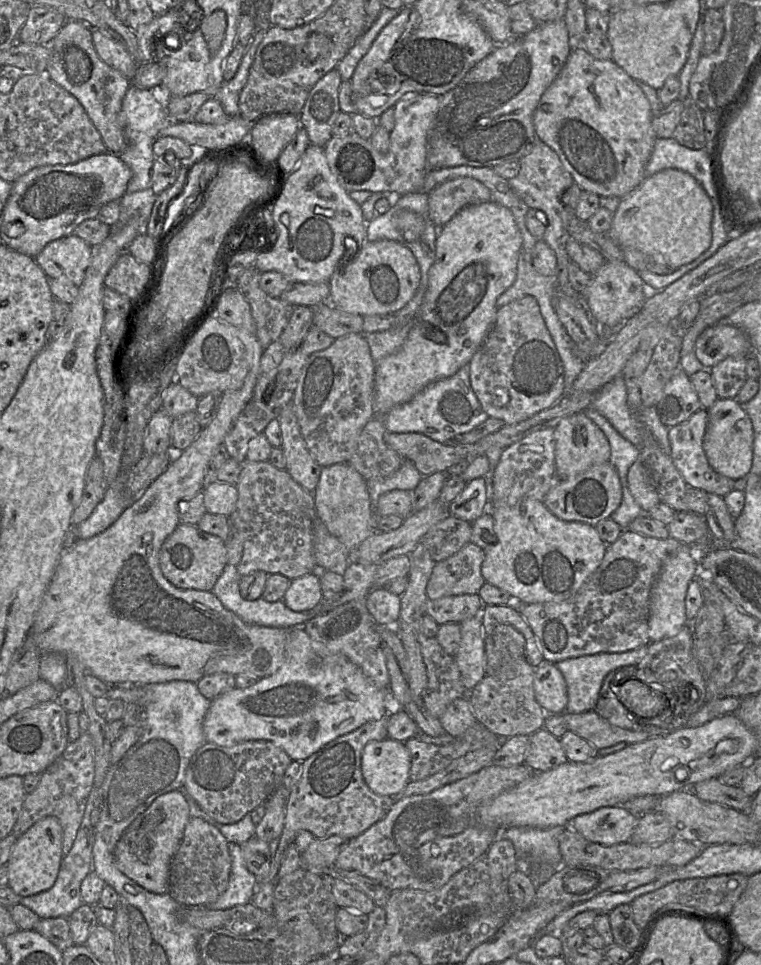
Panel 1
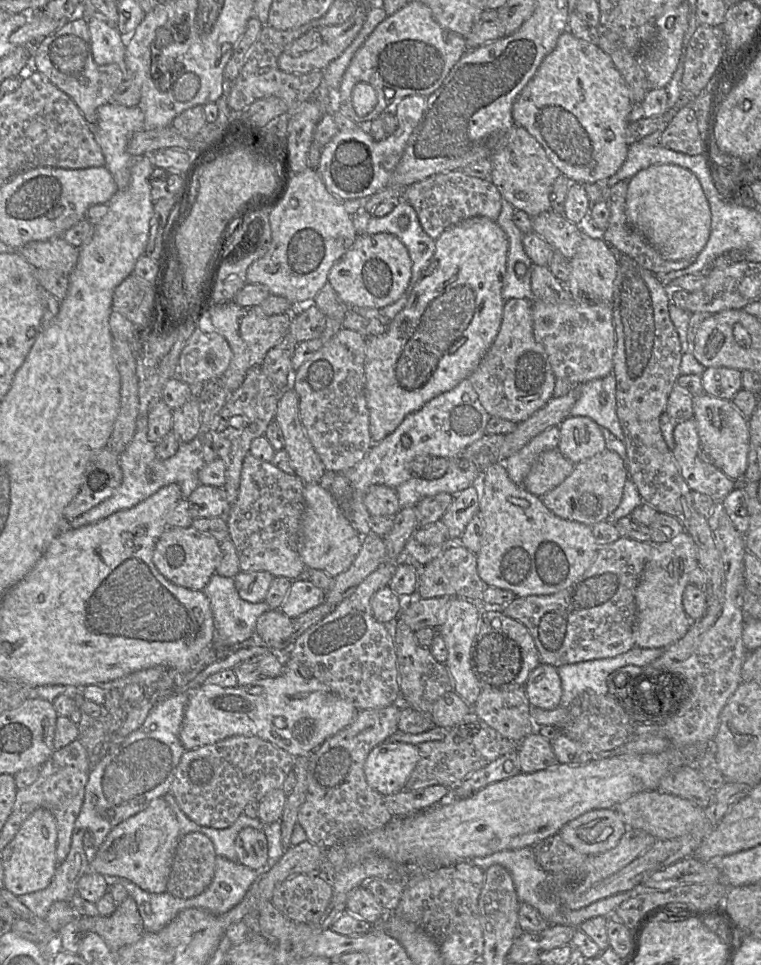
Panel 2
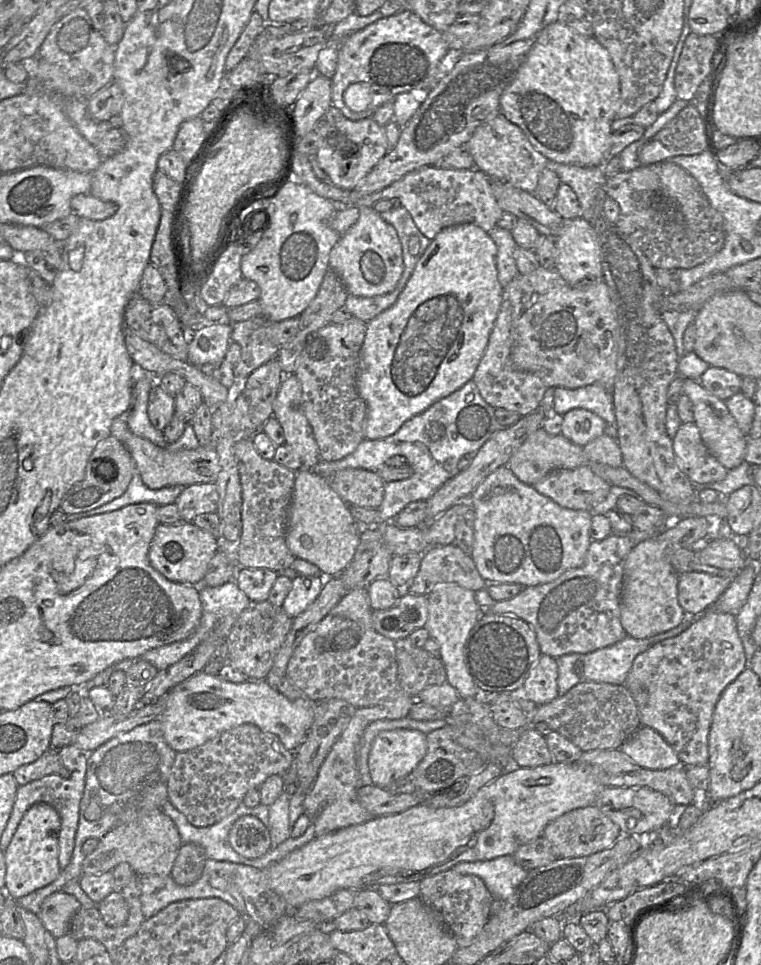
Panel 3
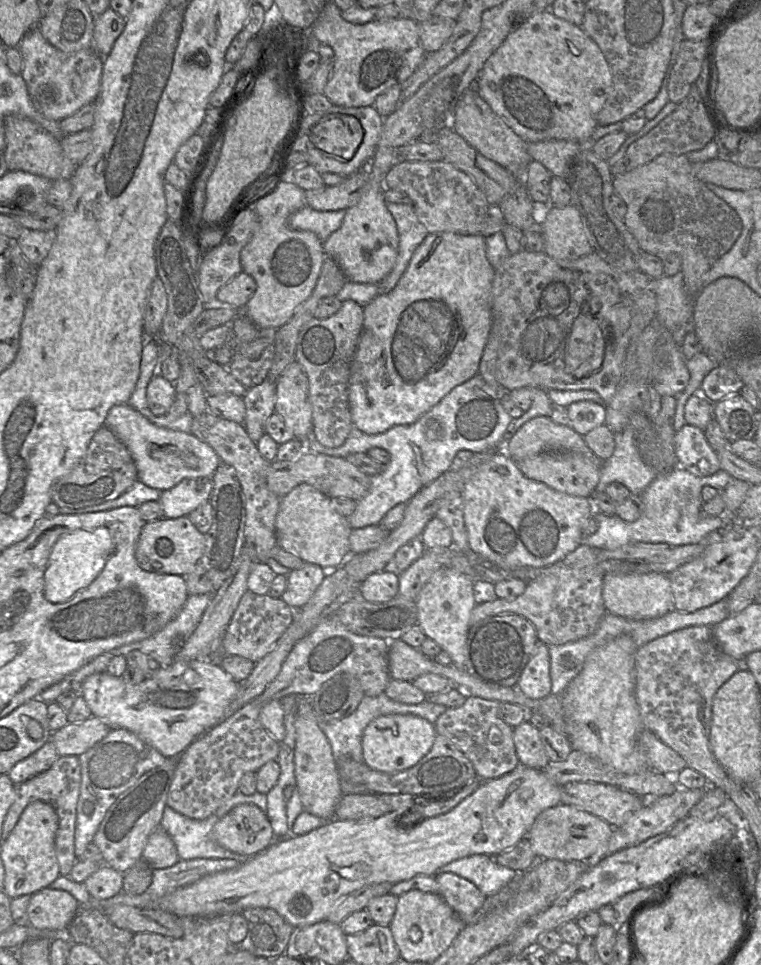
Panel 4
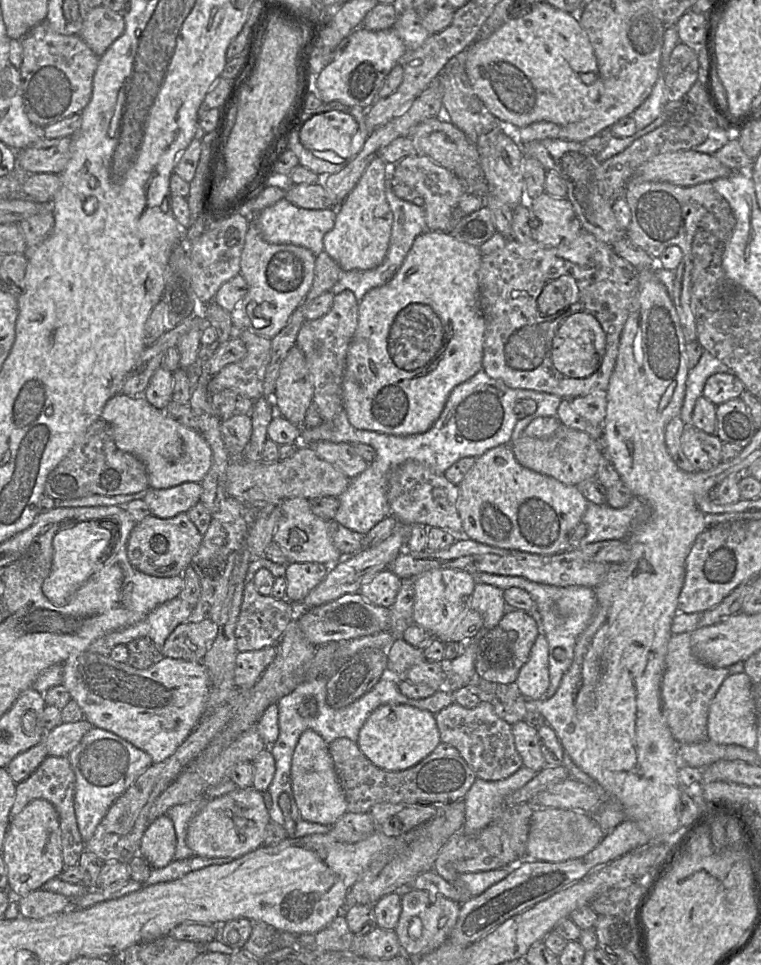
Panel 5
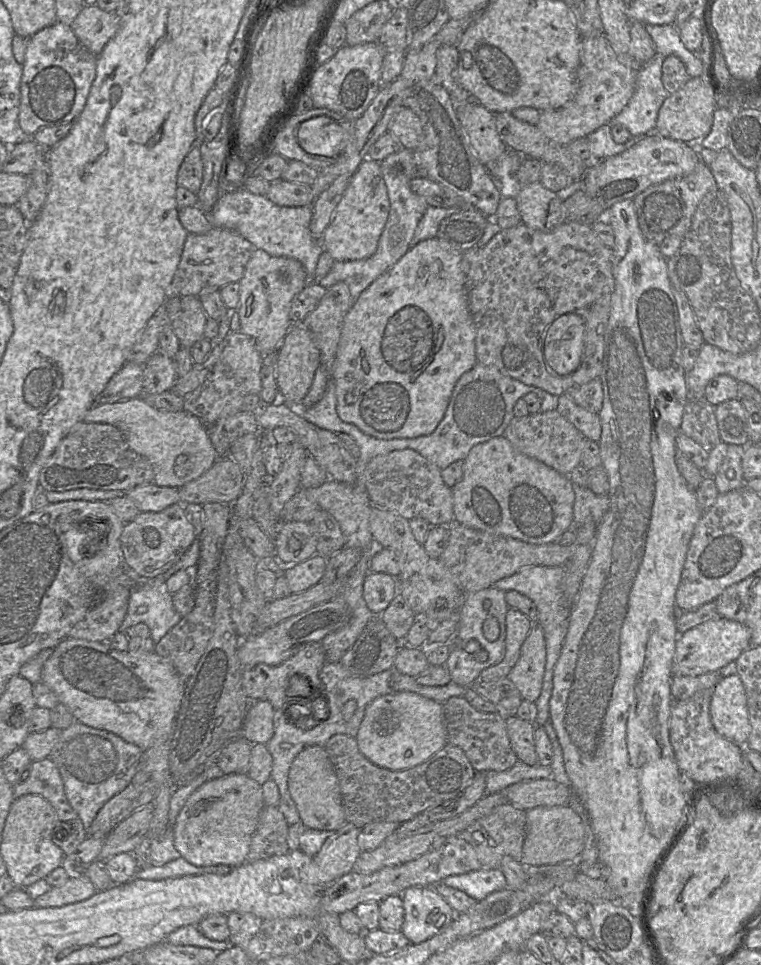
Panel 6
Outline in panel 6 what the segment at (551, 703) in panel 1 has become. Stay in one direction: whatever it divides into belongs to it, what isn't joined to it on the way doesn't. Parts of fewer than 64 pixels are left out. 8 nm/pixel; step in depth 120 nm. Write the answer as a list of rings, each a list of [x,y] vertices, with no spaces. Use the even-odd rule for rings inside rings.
[[[535,622],[523,642],[520,656],[508,674],[521,694],[522,699],[535,702],[542,689],[546,664],[544,633],[538,622]]]

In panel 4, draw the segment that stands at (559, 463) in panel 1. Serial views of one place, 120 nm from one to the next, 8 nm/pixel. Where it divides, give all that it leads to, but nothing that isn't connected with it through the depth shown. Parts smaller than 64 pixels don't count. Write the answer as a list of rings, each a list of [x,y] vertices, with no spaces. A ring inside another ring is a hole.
[[[582,400],[571,403],[566,410],[570,419],[570,427],[581,436],[585,436],[592,429],[605,424],[605,404]]]

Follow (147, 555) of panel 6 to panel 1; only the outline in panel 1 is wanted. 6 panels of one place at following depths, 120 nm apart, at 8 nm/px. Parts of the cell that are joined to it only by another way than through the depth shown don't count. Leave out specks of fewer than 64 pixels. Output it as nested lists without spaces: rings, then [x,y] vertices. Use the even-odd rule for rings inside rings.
[[[180,523],[164,541],[159,563],[163,575],[175,587],[211,591],[227,565],[227,549],[219,537],[201,531],[198,526]]]

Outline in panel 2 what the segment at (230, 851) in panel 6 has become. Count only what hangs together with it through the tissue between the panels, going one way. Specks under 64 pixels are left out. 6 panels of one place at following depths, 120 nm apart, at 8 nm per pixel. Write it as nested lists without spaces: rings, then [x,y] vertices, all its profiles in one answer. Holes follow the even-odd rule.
[[[252,827],[242,829],[236,840],[235,850],[240,864],[253,870],[268,867],[268,839],[263,830]]]

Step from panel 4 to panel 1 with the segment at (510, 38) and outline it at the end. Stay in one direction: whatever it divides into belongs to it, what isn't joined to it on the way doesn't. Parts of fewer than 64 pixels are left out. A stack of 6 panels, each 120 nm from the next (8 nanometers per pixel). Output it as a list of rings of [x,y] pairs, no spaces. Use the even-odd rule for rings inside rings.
[[[583,46],[571,49],[562,70],[542,94],[533,114],[537,138],[552,148],[582,190],[598,196],[624,197],[646,177],[646,164],[654,148],[654,114],[636,81],[612,59],[593,57]]]

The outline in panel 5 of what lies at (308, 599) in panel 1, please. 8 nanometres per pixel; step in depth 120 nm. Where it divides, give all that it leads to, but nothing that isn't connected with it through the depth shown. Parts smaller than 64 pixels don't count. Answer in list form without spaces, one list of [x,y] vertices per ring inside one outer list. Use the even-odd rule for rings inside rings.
[[[288,563],[286,569],[286,600],[294,605],[304,598],[325,578],[330,566],[323,563]]]

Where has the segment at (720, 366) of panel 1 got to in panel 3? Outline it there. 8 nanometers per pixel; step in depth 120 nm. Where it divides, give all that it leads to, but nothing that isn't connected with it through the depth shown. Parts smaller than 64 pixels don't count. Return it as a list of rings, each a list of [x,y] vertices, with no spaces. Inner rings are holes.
[[[710,366],[698,381],[710,394],[723,401],[741,392],[742,377],[723,368]]]

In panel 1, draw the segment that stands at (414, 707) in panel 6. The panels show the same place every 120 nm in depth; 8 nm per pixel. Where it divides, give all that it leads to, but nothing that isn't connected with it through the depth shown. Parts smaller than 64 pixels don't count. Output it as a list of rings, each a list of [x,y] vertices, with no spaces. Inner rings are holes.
[[[390,738],[369,742],[362,751],[361,771],[377,795],[397,797],[410,782],[411,756],[405,745]]]

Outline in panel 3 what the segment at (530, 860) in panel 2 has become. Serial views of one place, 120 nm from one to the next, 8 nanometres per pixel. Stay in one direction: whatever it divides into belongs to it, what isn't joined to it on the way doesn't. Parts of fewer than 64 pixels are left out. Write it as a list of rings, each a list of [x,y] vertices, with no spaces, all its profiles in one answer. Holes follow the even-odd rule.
[[[513,855],[499,856],[490,860],[460,862],[452,869],[461,875],[479,877],[498,902],[505,902],[526,878],[529,870],[518,865]]]

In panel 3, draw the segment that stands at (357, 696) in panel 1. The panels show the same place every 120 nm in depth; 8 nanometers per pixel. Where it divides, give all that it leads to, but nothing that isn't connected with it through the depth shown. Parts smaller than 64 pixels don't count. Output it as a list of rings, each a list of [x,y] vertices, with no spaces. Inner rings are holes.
[[[202,670],[168,692],[166,709],[158,719],[166,743],[176,753],[197,748],[242,724],[257,726],[264,733],[277,737],[287,750],[294,752],[310,731],[314,714],[315,701],[308,698],[291,701],[266,680],[247,680],[236,684]]]

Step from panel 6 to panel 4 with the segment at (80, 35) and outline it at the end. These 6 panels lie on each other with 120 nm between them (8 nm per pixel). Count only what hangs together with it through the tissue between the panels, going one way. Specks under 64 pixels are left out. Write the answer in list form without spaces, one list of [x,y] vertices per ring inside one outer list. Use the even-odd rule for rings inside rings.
[[[112,8],[94,17],[93,49],[102,57],[107,56],[123,32],[126,18],[121,17]]]

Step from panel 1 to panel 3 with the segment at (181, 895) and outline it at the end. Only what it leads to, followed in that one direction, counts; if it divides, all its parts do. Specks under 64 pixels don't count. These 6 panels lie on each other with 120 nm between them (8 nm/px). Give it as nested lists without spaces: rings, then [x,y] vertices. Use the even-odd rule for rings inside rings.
[[[182,843],[173,864],[171,878],[181,886],[195,883],[204,870],[206,860],[206,853],[200,845]]]

